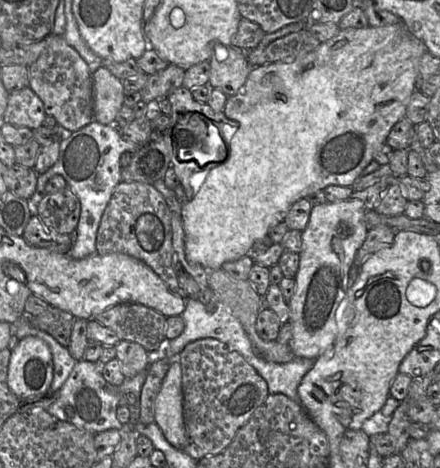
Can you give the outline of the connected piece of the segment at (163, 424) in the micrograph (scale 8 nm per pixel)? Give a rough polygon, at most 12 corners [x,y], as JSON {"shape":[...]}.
{"shape":[[171,360],[154,402],[155,423],[183,450],[182,371]]}

